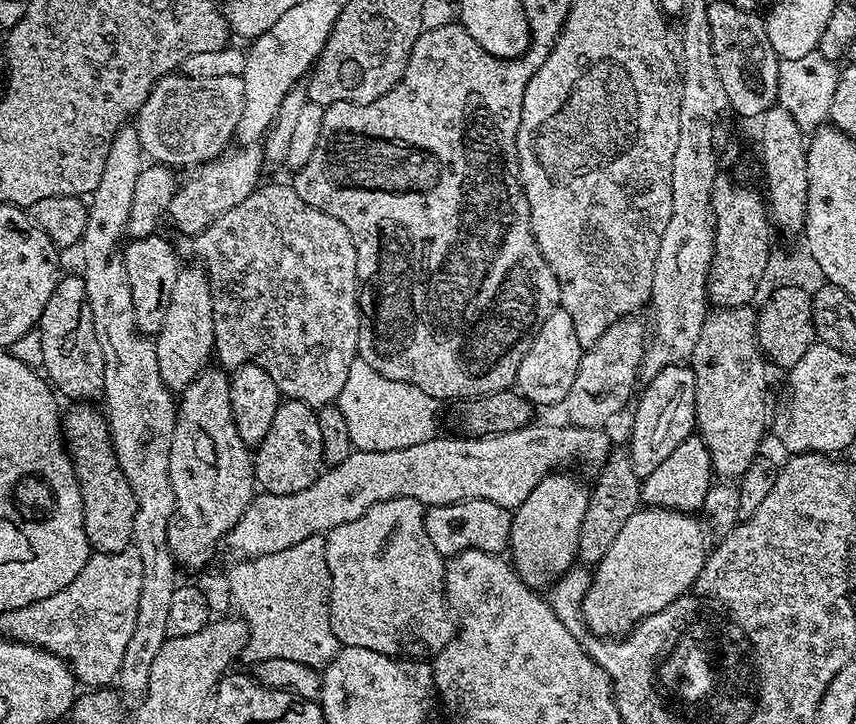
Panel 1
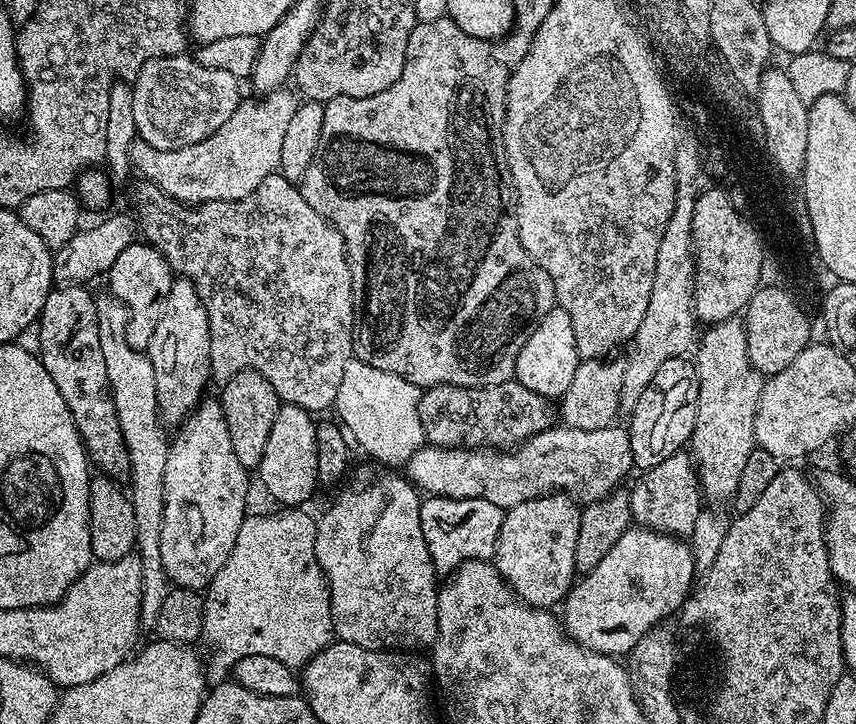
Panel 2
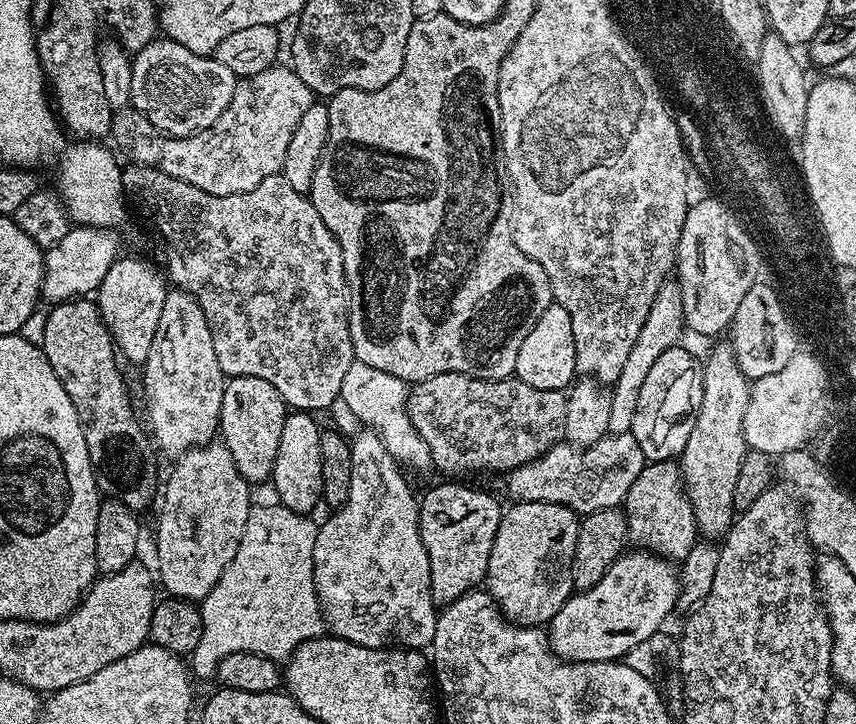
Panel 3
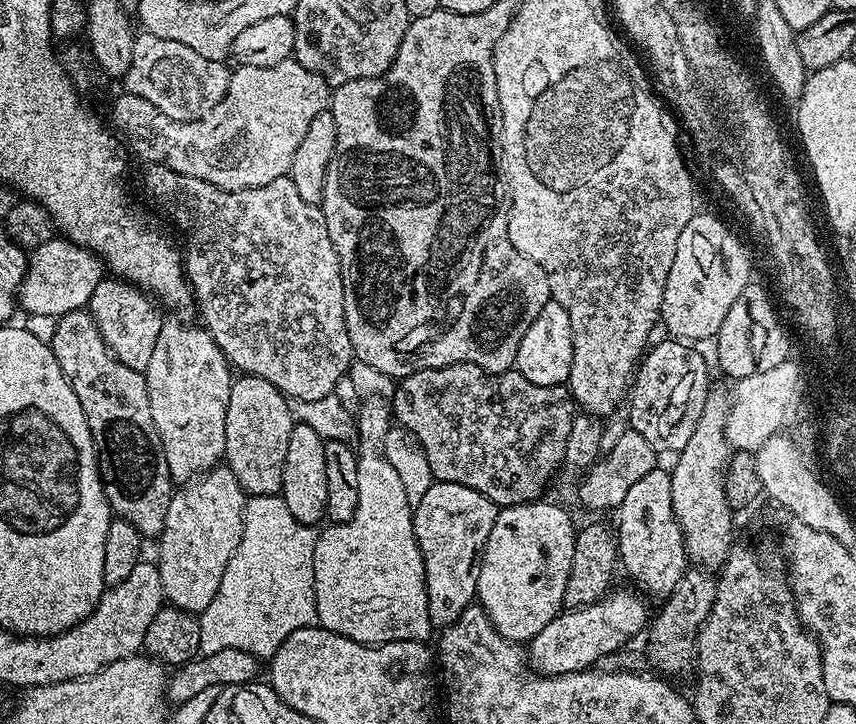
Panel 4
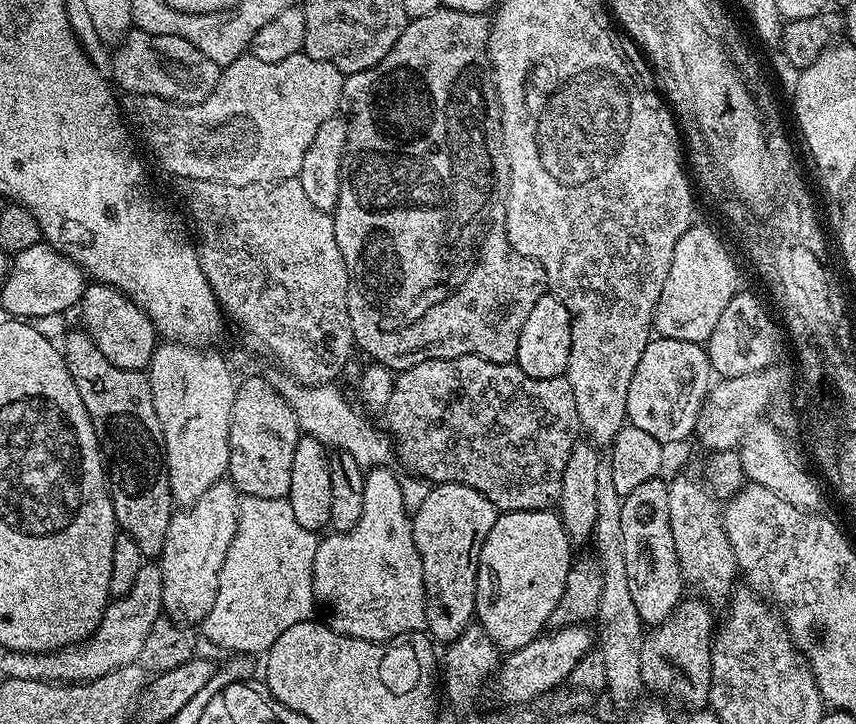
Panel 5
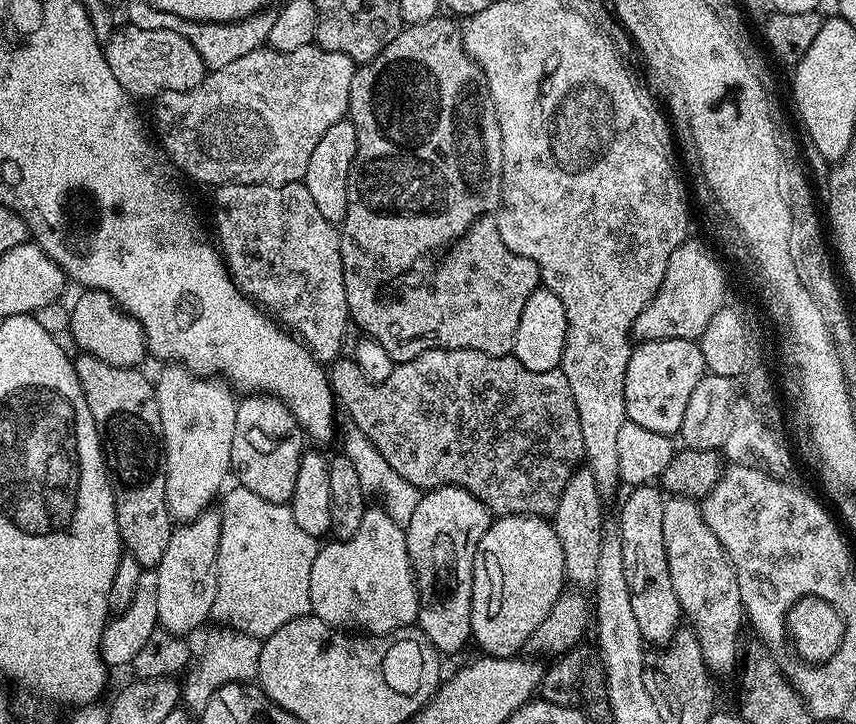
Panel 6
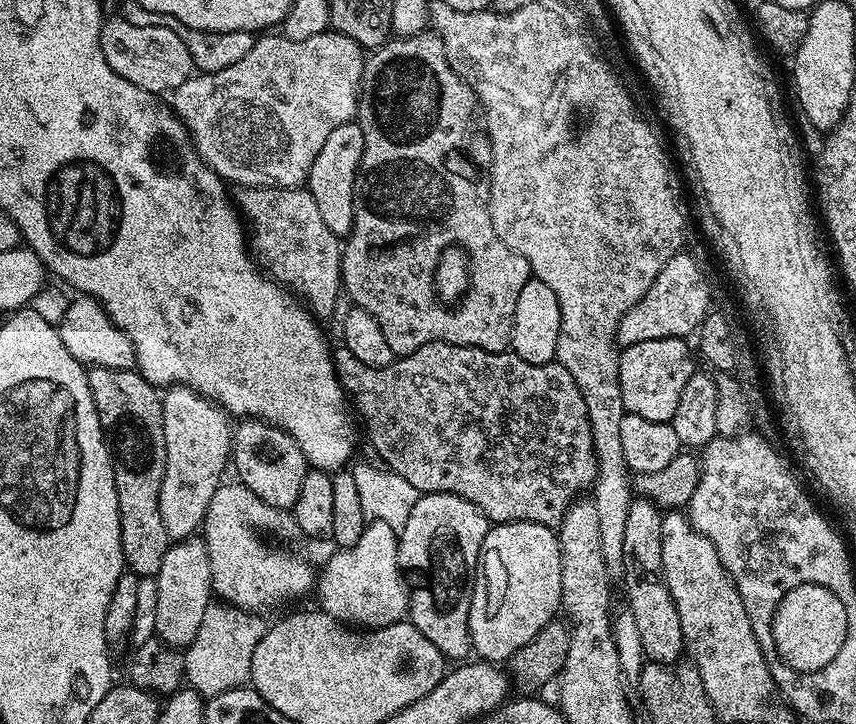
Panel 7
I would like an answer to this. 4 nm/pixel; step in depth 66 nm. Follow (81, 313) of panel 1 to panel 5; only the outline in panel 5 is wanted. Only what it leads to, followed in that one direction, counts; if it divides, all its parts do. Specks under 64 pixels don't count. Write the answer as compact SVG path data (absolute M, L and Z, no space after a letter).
M83 330L69 331L62 341L62 351L70 378L74 378L78 394L82 394L82 406L86 406L86 414L90 414L96 441L100 443L116 527L138 542L138 550L142 550L146 558L159 557L162 546L166 546L174 501L164 461L162 426L154 410L148 377L144 372L114 366Z

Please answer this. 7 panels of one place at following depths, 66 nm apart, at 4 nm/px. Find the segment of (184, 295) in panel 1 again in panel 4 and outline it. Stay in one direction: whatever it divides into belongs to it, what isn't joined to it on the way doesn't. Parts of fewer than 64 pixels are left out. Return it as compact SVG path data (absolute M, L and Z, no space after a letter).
M165 319L158 342L154 342L150 366L146 366L143 372L146 390L150 394L150 414L154 414L154 426L158 426L158 438L162 438L166 466L176 482L191 482L200 473L217 467L224 460L226 450L226 406L230 403L234 372L208 329L196 324Z

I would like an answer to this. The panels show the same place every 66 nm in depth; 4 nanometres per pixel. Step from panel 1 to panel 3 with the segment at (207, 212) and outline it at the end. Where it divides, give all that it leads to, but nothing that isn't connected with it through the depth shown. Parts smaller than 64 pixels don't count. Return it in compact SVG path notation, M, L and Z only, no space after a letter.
M273 66L262 70L258 74L241 79L237 83L234 90L234 98L230 98L230 106L226 110L222 110L222 114L218 118L218 122L214 122L211 128L196 132L192 136L182 136L179 138L169 138L157 132L149 120L147 120L141 112L137 112L135 108L129 106L123 110L117 111L112 117L111 139L116 139L115 147L128 155L127 159L133 164L145 164L151 168L162 170L166 174L170 174L174 178L178 178L182 182L188 182L190 186L198 186L198 190L206 190L206 194L218 194L225 196L226 194L242 194L246 190L254 190L254 186L258 186L258 182L262 182L262 178L270 178L277 175L284 167L284 159L286 158L286 148L290 146L290 140L294 134L294 130L298 130L298 122L302 122L302 114L306 114L306 110L310 110L310 106L314 103L314 93L310 90L310 86L306 86L306 82L302 82L302 78L298 78L298 74L293 72L291 67Z

